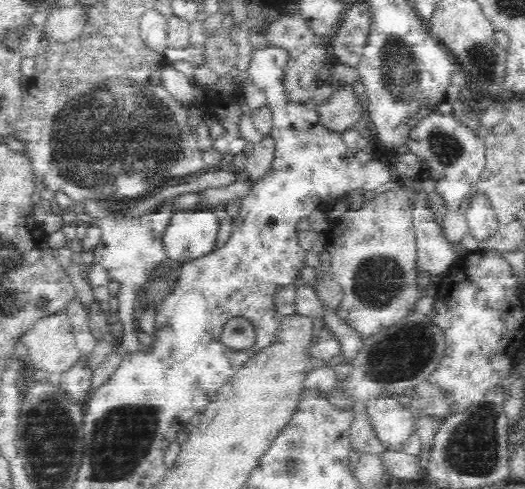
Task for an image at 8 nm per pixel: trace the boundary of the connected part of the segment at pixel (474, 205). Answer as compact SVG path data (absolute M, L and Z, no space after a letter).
M473 193L465 207L469 234L474 236L478 243L490 238L499 224L488 197Z

